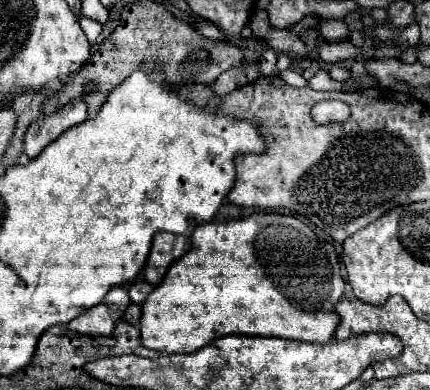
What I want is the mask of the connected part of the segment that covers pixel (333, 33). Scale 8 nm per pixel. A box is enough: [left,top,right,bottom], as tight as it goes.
[319,19,349,41]

